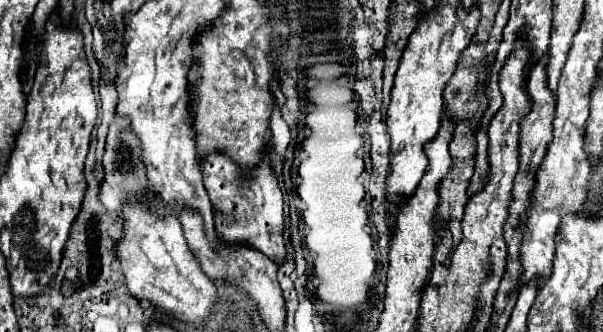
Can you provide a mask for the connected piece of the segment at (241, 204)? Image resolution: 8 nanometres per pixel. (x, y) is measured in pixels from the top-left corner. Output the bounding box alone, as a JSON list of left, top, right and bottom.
[203,152,285,266]

